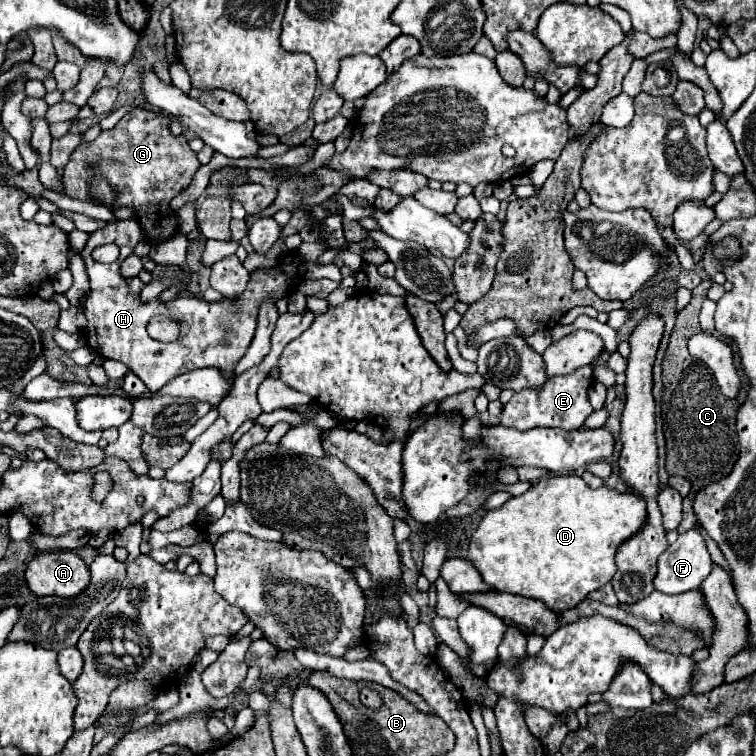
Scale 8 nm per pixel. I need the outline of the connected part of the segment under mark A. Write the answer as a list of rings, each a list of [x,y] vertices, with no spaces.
[[[72,550],[42,552],[28,562],[26,582],[36,596],[76,598],[90,586],[90,570]]]

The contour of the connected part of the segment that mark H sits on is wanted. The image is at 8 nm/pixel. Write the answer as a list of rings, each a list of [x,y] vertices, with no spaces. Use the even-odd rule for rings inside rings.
[[[134,218],[108,224],[104,230],[90,234],[86,248],[80,252],[90,280],[90,292],[84,300],[84,314],[88,320],[84,330],[86,330],[86,342],[94,352],[104,356],[106,360],[124,362],[148,386],[150,392],[158,392],[172,378],[196,368],[212,366],[222,372],[234,372],[236,364],[246,354],[254,338],[260,304],[264,300],[278,302],[280,298],[286,298],[300,284],[298,270],[302,262],[294,252],[288,252],[278,266],[254,270],[250,274],[246,290],[234,300],[222,298],[218,302],[208,302],[198,296],[178,296],[170,302],[160,302],[158,298],[142,302],[138,294],[132,294],[128,290],[126,278],[120,274],[122,260],[132,254],[138,242],[140,242],[140,224]],[[110,242],[114,242],[120,248],[120,258],[114,264],[94,262],[90,252],[100,244]],[[158,314],[172,316],[180,322],[182,332],[178,340],[164,344],[148,336],[148,320]]]

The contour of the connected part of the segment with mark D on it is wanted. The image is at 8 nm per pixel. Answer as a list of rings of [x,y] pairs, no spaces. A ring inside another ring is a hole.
[[[552,476],[548,480],[540,480],[536,484],[532,484],[522,496],[514,496],[510,498],[502,508],[490,510],[478,530],[474,532],[472,540],[470,540],[470,548],[468,548],[468,560],[480,570],[482,578],[486,580],[486,584],[494,586],[498,592],[508,592],[508,594],[518,594],[518,596],[526,596],[526,598],[536,598],[536,600],[544,600],[546,604],[550,604],[550,608],[554,610],[570,610],[574,606],[578,606],[582,600],[586,600],[586,596],[598,588],[602,588],[604,584],[608,584],[612,580],[612,576],[616,574],[616,550],[622,542],[626,542],[628,538],[632,538],[634,534],[638,534],[644,524],[646,524],[646,500],[642,496],[636,496],[636,492],[618,492],[612,490],[608,486],[600,486],[598,490],[592,490],[584,484],[584,480],[580,476]]]

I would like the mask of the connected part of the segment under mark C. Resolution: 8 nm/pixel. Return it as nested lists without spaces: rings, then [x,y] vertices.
[[[704,280],[692,290],[690,304],[676,316],[676,326],[670,336],[666,356],[662,360],[662,428],[666,438],[666,472],[674,476],[684,476],[692,482],[690,494],[683,499],[683,517],[678,532],[694,528],[696,516],[692,512],[692,504],[696,494],[722,476],[728,476],[740,454],[736,434],[736,412],[740,408],[740,402],[726,400],[718,392],[718,384],[714,384],[714,376],[710,376],[708,368],[700,360],[694,360],[694,356],[690,356],[686,348],[690,336],[700,332],[698,314],[710,286],[712,282]]]

